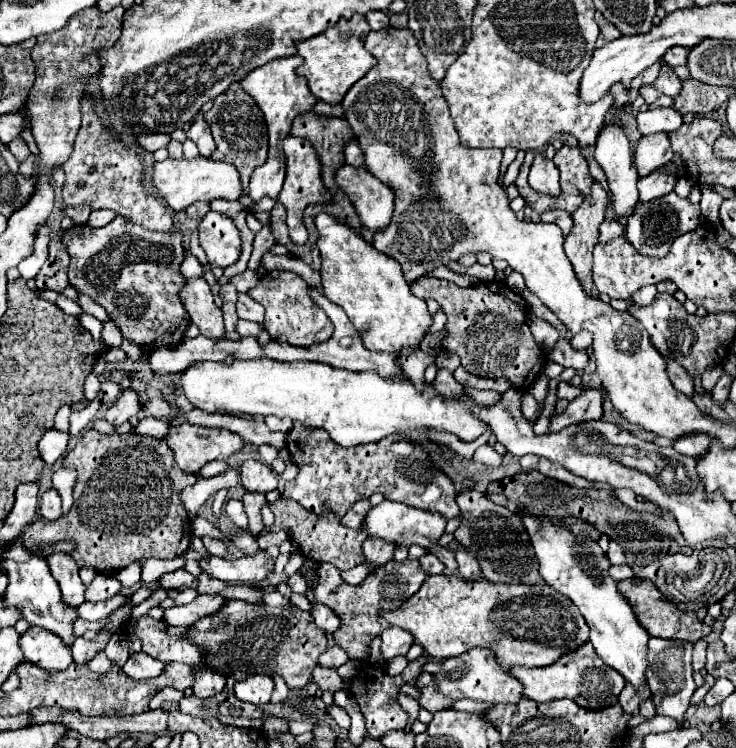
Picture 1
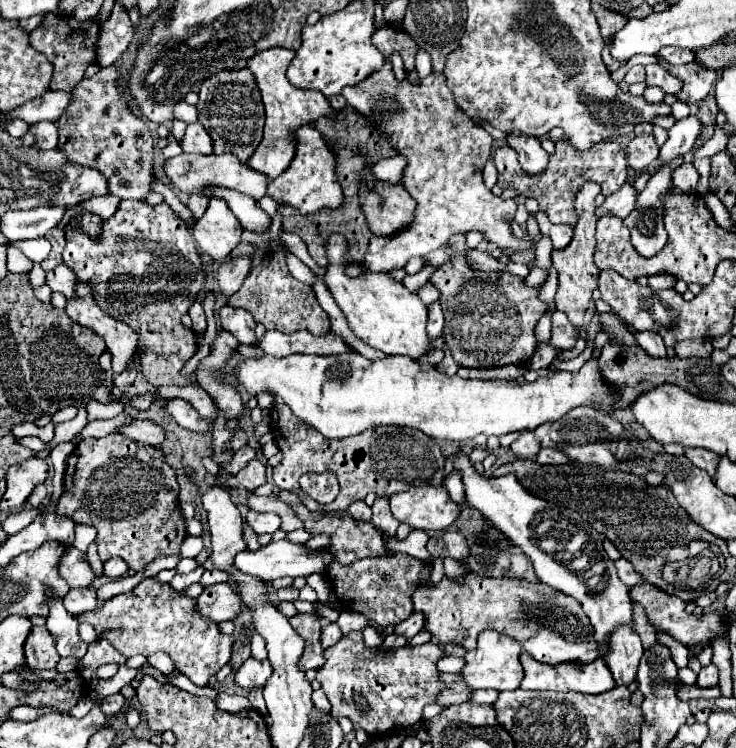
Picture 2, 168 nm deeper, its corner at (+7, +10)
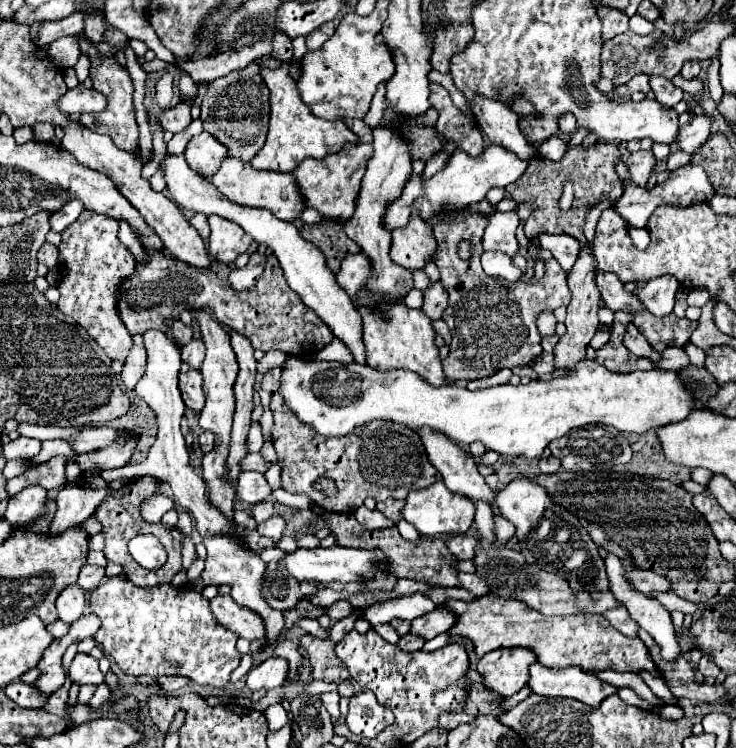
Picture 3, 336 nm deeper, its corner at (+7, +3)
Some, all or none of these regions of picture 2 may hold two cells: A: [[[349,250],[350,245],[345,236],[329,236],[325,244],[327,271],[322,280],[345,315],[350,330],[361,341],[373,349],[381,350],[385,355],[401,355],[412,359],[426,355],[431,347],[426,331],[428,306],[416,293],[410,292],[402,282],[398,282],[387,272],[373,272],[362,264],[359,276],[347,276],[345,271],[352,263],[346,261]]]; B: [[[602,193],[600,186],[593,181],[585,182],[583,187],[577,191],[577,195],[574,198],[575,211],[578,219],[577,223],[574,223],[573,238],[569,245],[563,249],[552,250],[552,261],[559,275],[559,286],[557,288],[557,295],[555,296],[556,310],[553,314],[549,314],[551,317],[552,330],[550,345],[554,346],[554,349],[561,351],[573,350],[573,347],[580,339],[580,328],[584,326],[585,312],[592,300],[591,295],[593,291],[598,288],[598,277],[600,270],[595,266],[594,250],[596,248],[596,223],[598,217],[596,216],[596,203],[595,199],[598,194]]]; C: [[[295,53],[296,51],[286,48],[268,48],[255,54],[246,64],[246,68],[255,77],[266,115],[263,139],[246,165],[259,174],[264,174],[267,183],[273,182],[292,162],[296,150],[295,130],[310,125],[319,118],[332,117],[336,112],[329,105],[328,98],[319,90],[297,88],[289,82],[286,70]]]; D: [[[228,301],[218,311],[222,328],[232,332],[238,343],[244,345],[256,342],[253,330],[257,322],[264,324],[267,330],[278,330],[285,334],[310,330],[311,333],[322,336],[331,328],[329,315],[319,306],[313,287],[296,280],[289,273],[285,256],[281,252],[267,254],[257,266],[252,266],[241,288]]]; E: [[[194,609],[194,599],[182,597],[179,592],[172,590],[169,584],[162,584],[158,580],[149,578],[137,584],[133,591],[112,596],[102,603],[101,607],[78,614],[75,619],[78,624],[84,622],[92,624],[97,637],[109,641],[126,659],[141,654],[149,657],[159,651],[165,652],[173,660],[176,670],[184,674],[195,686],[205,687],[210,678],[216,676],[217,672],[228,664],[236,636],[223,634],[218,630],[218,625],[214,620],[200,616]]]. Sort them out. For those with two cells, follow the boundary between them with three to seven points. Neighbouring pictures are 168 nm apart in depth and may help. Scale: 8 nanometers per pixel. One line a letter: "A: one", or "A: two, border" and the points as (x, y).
A: one
B: two, border (556, 309), (562, 311), (579, 328)
C: one
D: two, border (227, 303), (246, 309), (256, 322)
E: one

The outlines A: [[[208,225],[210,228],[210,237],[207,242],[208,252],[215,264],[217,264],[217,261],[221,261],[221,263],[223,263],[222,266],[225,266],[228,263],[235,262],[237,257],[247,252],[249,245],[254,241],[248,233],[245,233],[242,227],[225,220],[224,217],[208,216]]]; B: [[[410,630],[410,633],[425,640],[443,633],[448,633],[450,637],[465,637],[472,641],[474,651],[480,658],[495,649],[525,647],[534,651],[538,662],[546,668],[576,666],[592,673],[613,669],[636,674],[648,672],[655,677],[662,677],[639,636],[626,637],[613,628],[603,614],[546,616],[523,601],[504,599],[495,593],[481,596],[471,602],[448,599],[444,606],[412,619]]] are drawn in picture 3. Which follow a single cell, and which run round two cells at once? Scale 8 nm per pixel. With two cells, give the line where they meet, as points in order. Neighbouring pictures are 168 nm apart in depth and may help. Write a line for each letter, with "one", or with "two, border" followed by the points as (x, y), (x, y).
A: one
B: two, border (443, 606), (449, 608), (456, 615), (456, 622), (448, 632)

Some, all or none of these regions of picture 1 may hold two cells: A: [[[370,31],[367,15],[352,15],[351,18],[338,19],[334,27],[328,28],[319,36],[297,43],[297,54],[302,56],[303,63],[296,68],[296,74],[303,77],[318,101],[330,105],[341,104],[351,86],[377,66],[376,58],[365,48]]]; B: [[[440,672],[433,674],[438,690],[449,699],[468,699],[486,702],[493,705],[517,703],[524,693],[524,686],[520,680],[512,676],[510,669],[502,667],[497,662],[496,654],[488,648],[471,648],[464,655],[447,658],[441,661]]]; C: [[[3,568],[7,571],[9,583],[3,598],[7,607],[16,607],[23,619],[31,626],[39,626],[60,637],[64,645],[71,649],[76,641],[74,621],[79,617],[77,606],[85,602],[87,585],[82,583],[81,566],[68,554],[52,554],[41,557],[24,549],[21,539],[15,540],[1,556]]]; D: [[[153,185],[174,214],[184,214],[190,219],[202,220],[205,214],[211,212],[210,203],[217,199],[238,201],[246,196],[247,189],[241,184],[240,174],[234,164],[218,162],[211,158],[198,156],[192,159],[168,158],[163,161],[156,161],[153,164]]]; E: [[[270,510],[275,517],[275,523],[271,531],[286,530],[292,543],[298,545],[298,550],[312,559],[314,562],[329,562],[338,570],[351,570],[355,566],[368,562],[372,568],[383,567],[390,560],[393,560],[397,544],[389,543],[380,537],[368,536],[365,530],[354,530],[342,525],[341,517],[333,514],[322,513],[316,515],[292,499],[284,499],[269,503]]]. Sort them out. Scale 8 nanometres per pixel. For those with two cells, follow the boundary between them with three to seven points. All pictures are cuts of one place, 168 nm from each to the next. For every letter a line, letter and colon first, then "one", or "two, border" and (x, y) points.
A: one
B: one
C: two, border (45, 557), (49, 571), (61, 591), (63, 601), (76, 607)
D: two, border (209, 203), (195, 202), (182, 212)
E: two, border (368, 536), (361, 544), (363, 555), (367, 560)

